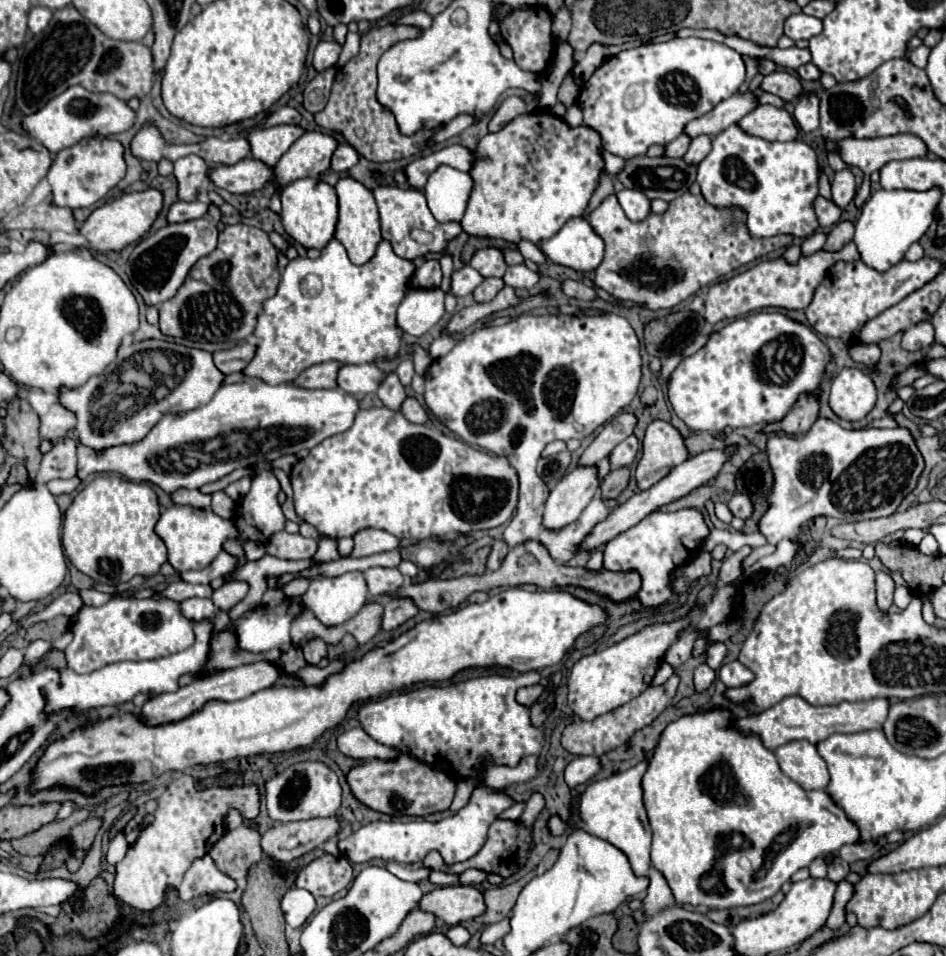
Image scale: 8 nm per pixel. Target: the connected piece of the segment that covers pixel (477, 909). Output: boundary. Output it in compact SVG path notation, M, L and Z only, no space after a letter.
M472 885L436 887L422 895L418 907L420 911L432 913L436 919L442 919L446 925L458 925L466 919L474 919L486 909L482 893Z

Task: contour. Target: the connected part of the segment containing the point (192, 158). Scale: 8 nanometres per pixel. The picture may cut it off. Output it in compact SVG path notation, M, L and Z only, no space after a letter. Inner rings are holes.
M186 155L174 163L174 175L178 179L180 199L194 201L208 179L208 165L198 155Z

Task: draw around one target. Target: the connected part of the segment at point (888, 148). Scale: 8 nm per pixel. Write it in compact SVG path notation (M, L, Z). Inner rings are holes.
M906 133L892 135L892 137L878 137L878 139L840 141L840 157L848 165L860 167L866 175L878 171L888 161L924 157L924 155L928 155L924 143L918 137Z

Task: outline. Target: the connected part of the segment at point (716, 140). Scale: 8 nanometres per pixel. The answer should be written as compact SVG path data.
M730 125L712 137L712 151L698 165L696 181L702 187L702 195L716 207L742 207L748 211L748 229L754 237L772 237L790 233L794 237L808 237L818 229L818 221L812 209L812 201L818 195L818 161L810 145L802 141L772 143L760 137L744 133L738 125Z

